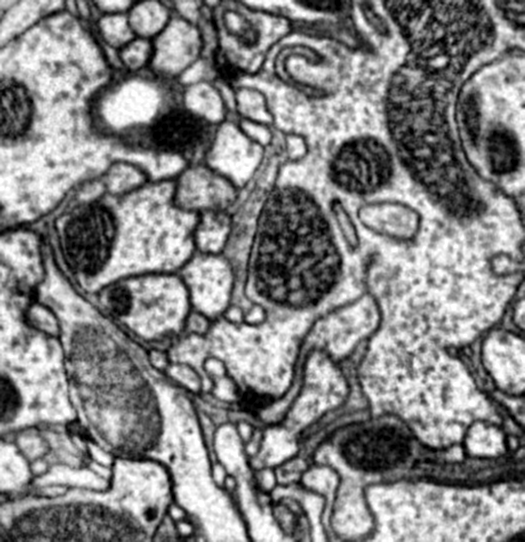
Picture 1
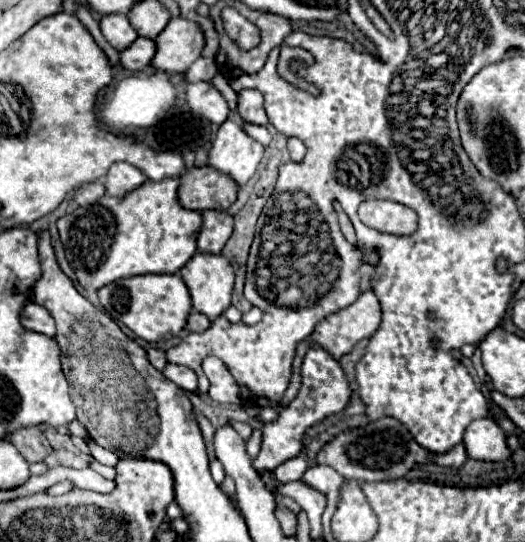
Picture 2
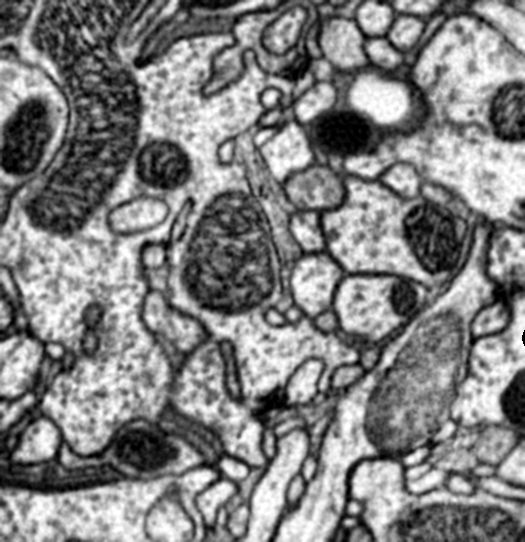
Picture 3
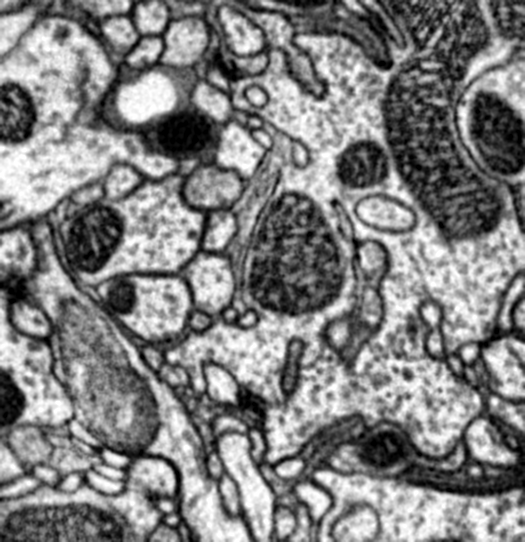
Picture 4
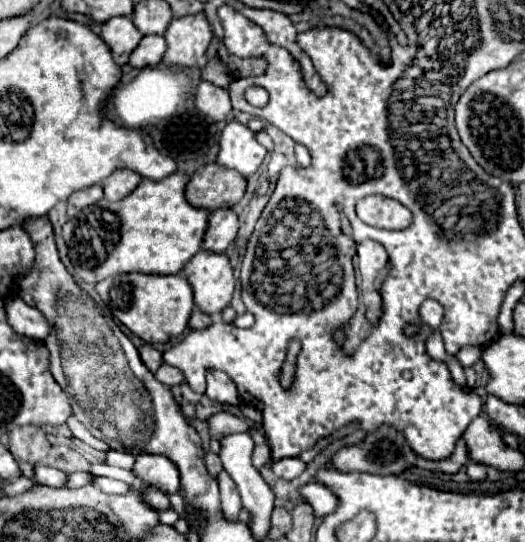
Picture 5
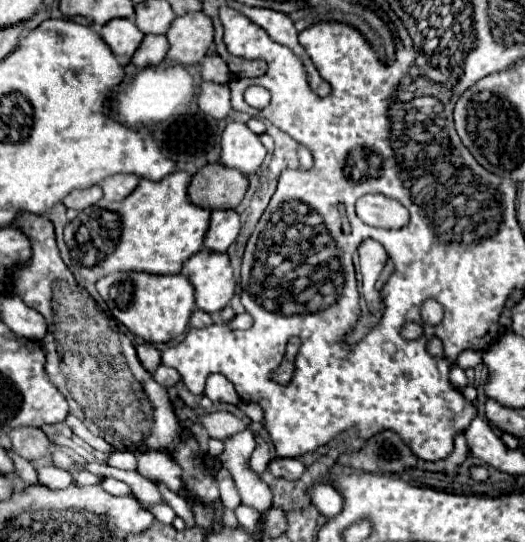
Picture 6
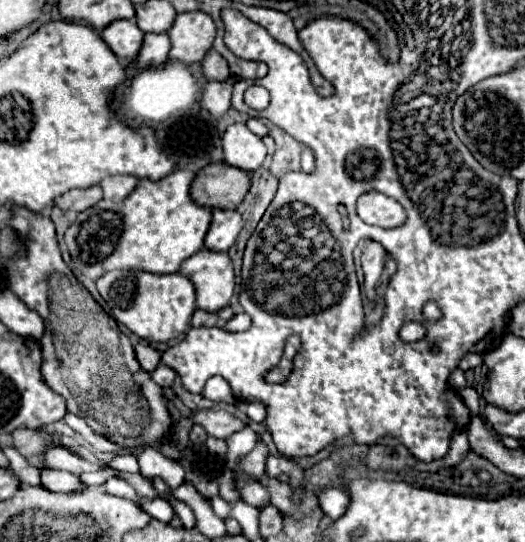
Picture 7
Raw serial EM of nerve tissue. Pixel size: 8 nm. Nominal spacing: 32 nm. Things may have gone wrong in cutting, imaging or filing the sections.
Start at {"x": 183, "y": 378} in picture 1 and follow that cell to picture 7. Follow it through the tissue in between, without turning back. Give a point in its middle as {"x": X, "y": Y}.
{"x": 163, "y": 376}

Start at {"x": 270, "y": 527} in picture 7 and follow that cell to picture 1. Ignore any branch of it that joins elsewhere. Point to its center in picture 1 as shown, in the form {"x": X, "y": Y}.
{"x": 287, "y": 520}

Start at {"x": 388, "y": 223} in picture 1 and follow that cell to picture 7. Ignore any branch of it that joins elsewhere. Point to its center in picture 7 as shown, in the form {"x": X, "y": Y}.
{"x": 375, "y": 209}

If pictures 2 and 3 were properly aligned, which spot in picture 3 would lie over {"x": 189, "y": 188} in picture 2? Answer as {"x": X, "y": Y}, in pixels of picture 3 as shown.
{"x": 335, "y": 188}

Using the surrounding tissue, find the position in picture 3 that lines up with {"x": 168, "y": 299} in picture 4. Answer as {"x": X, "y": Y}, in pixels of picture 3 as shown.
{"x": 356, "y": 299}

